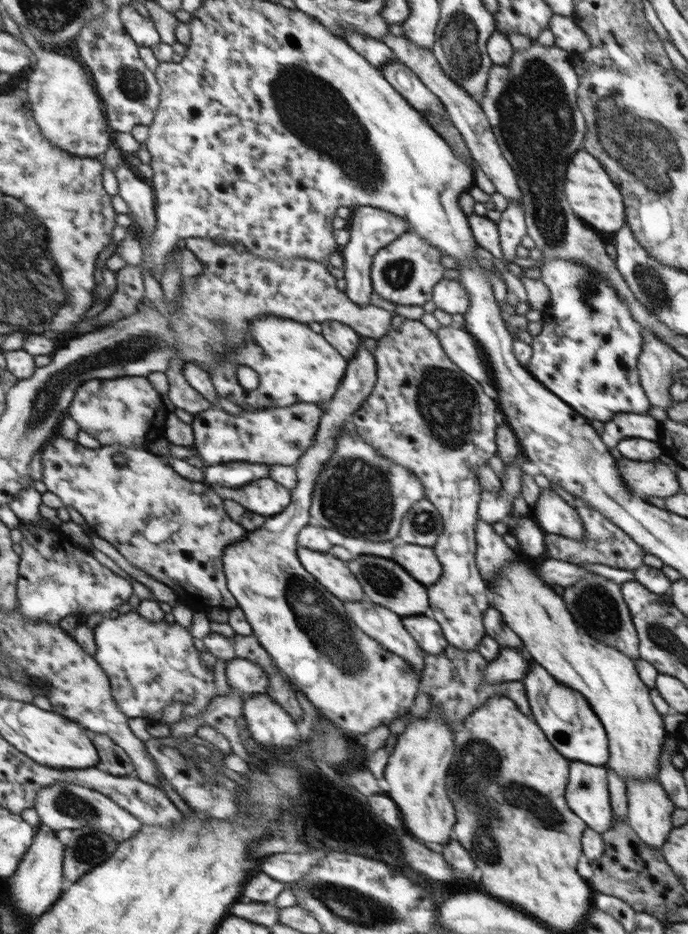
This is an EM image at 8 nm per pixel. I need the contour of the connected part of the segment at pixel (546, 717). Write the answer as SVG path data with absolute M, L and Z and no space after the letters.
M530 656L530 671L522 680L528 691L529 704L534 704L534 720L546 728L546 736L558 744L558 752L562 756L570 756L570 760L582 760L586 764L604 764L609 762L609 737L600 717L593 706L582 696L581 692L572 690L558 681L538 662Z

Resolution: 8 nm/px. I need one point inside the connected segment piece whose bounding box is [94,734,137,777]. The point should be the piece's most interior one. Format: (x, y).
(120, 763)

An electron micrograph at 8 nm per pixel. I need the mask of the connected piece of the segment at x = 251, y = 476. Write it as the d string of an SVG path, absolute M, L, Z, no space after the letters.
M236 462L236 464L209 465L206 467L206 480L215 487L222 484L226 488L236 488L236 486L246 486L258 478L270 476L270 464L246 464L246 462Z

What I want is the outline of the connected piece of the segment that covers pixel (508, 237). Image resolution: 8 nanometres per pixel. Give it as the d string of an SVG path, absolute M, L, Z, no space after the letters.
M520 201L508 202L506 210L501 212L497 226L502 254L509 259L509 261L514 262L517 256L516 248L520 246L522 238L527 235L527 224L523 204L520 203Z

